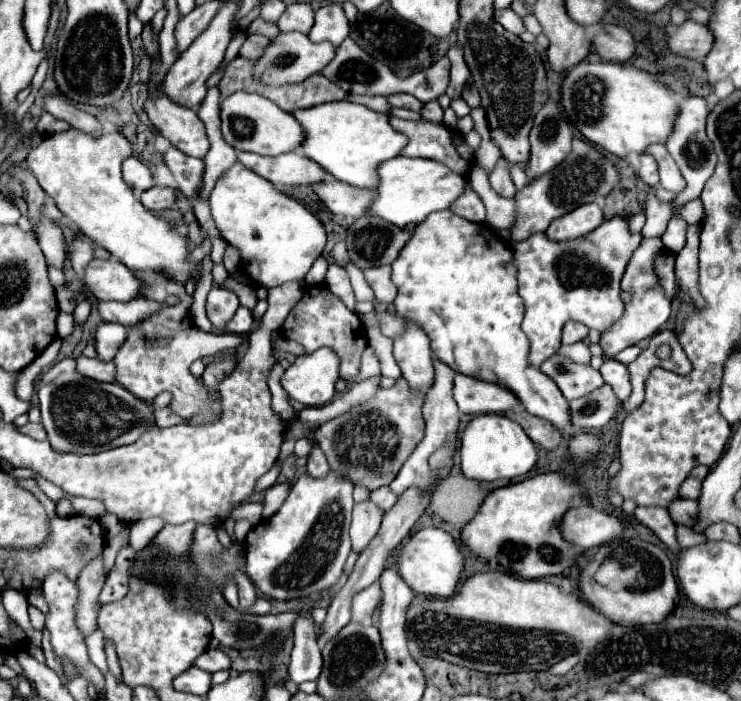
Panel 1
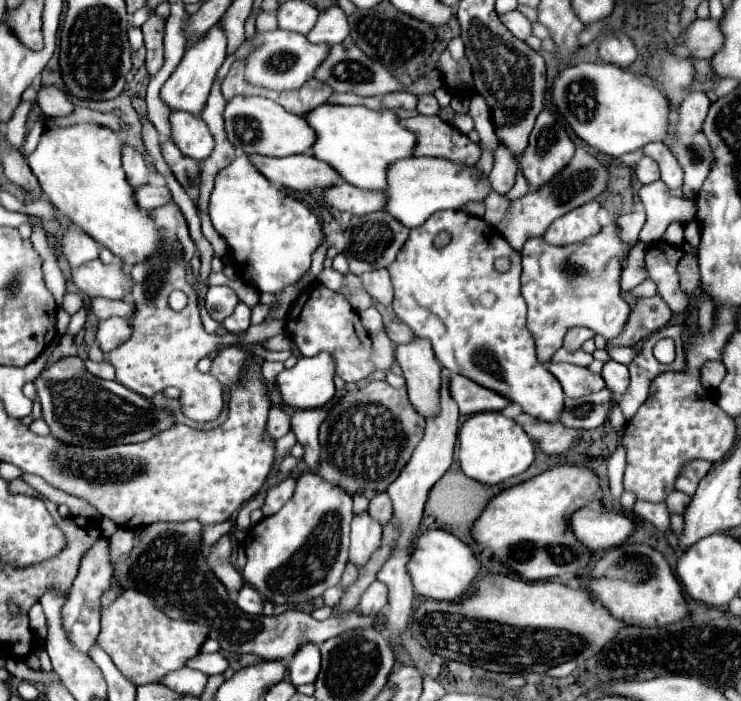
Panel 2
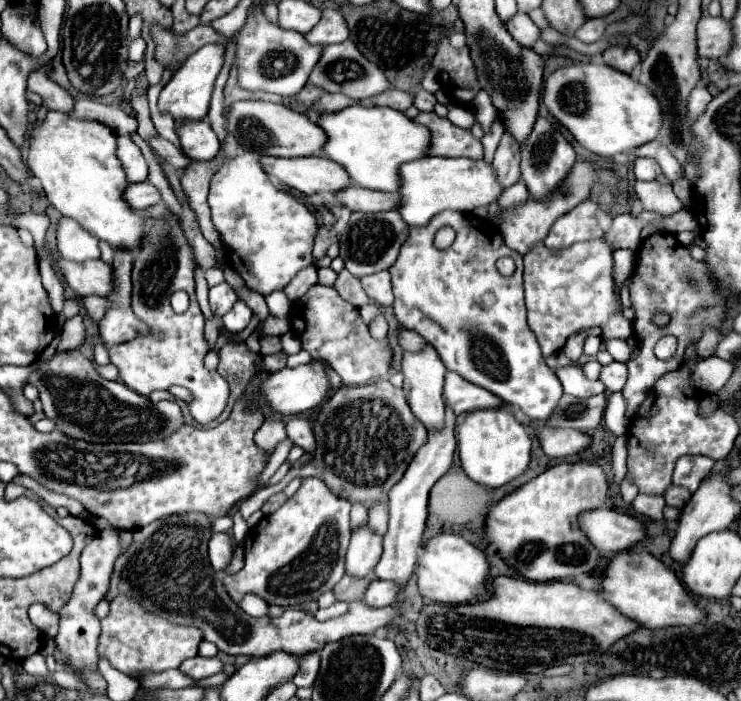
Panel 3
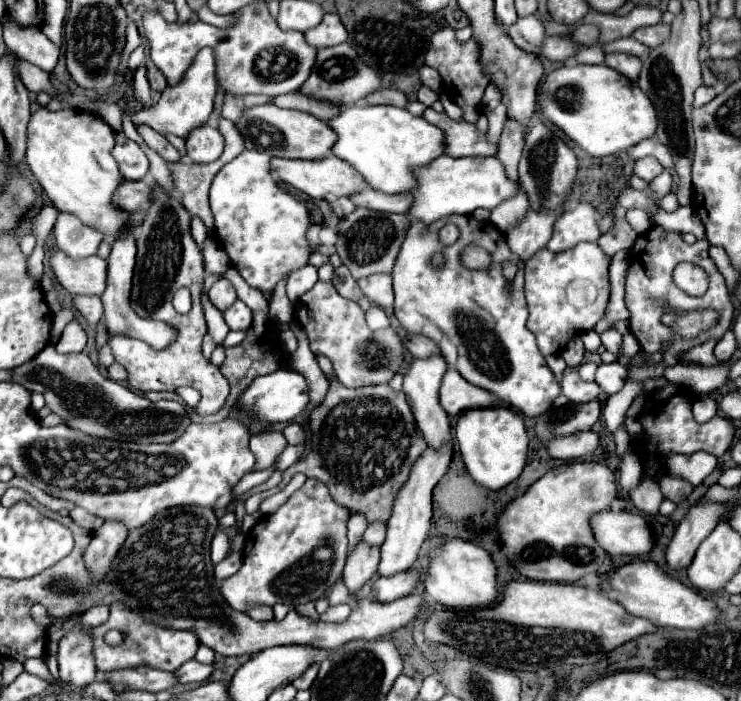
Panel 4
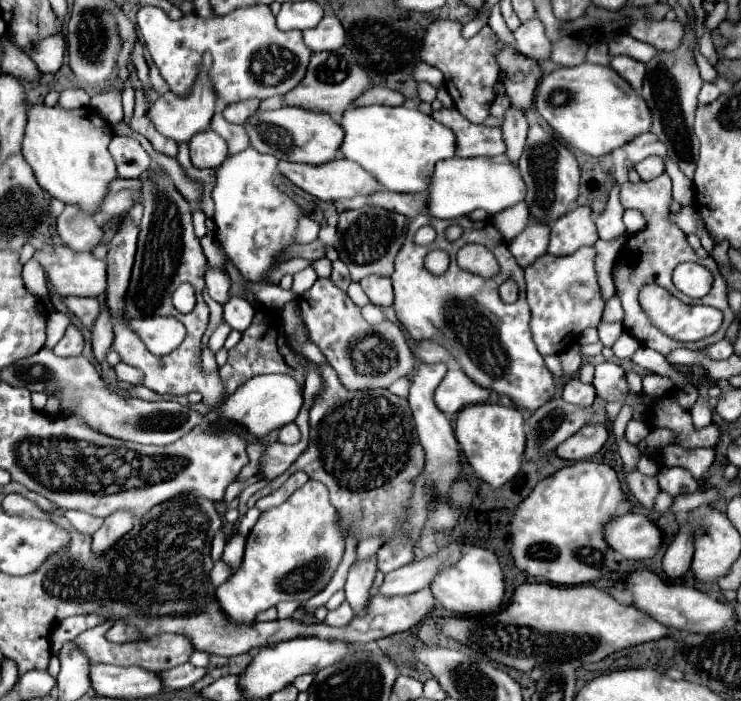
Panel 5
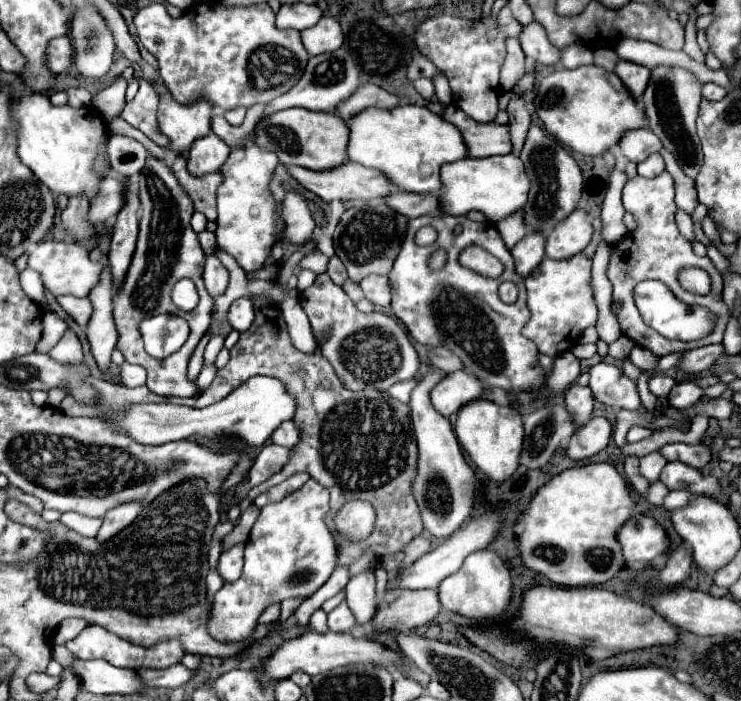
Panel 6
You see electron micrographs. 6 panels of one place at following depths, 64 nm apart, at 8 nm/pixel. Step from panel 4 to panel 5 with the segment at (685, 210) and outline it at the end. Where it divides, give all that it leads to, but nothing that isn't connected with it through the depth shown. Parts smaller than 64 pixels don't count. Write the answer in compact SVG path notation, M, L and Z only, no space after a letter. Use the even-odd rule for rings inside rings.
M682 206L678 214L670 214L668 218L670 218L676 226L680 226L684 234L696 234L696 236L700 238L702 246L706 248L706 252L712 252L714 242L712 242L712 238L708 236L708 232L704 230L704 224L698 222L698 216L696 216L694 206Z

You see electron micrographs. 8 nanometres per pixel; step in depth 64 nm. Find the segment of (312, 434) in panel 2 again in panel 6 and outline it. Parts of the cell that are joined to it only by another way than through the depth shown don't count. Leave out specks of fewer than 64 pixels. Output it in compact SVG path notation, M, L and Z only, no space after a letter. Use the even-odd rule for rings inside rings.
M288 420L288 422L284 422L274 434L272 434L272 442L274 444L280 444L280 446L296 446L296 442L300 440L300 430L298 430L298 426L292 422L292 420Z

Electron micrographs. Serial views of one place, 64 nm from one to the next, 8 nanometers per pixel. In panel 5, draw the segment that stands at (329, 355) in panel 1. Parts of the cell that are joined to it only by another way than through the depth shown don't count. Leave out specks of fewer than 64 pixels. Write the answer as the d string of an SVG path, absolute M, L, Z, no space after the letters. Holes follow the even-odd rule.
M266 374L266 376L254 376L252 380L242 384L240 390L236 390L230 398L226 398L218 416L246 426L254 438L262 440L274 428L292 422L298 416L302 404L304 404L302 384L294 376L290 376L290 374Z

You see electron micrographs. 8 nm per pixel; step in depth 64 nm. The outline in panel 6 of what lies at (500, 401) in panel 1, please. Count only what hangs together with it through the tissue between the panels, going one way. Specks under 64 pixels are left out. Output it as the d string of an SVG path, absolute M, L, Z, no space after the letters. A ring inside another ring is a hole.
M466 370L446 374L444 380L436 384L436 388L430 394L434 408L446 418L456 414L464 404L474 402L482 396L484 396L482 382L476 380L476 376L468 374Z

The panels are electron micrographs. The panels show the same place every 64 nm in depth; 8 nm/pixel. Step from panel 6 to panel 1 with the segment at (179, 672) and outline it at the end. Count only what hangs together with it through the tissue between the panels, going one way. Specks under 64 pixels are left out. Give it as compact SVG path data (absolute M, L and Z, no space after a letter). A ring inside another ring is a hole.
M214 648L214 650L208 650L202 656L198 656L194 664L198 668L204 668L206 672L218 672L218 670L228 670L230 668L230 658L220 648Z

